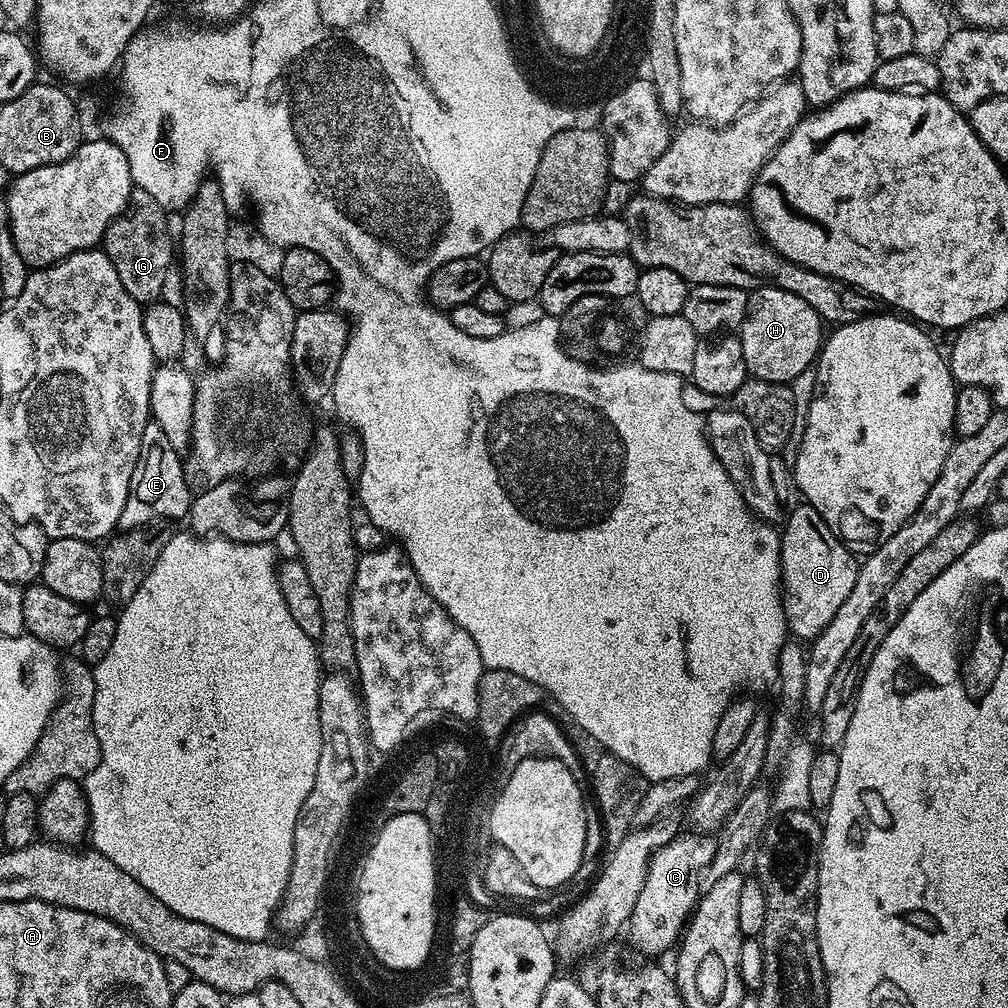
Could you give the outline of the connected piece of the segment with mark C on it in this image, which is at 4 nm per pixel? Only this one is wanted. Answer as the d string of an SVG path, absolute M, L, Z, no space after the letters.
M691 834L692 836L677 835L676 839L668 844L663 844L661 848L653 854L648 862L648 873L646 882L638 894L638 902L634 902L632 916L626 925L626 936L628 940L641 952L644 958L660 958L667 948L675 949L682 933L693 912L696 911L697 903L702 895L702 877L708 871L708 863L714 858L716 853L716 840L708 834Z

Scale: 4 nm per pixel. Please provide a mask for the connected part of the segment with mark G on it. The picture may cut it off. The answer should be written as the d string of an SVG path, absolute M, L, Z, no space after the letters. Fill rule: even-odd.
M136 190L128 202L128 207L116 220L110 222L102 241L102 250L114 262L126 294L141 306L159 301L168 280L168 267L174 260L174 236L168 233L168 220L165 209L150 198L150 194ZM165 216L165 217L164 217Z

